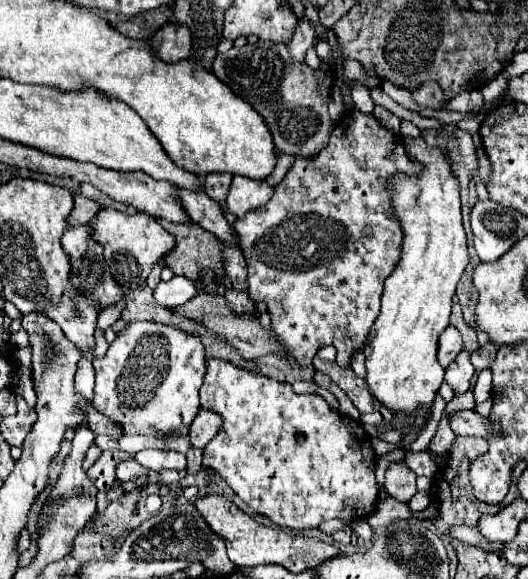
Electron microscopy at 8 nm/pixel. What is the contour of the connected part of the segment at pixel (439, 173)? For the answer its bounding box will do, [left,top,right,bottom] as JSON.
[362,138,470,414]

